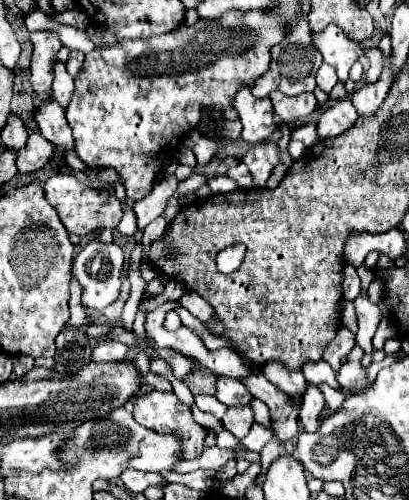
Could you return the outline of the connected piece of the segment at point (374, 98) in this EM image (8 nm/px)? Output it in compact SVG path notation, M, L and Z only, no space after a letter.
M389 59L385 61L383 75L381 75L381 79L375 85L361 85L351 95L351 101L353 101L353 105L357 105L357 113L361 117L373 117L373 115L377 115L379 105L385 101L387 91L389 91L391 81L393 81L393 77L389 77L389 67L387 65L389 65Z

